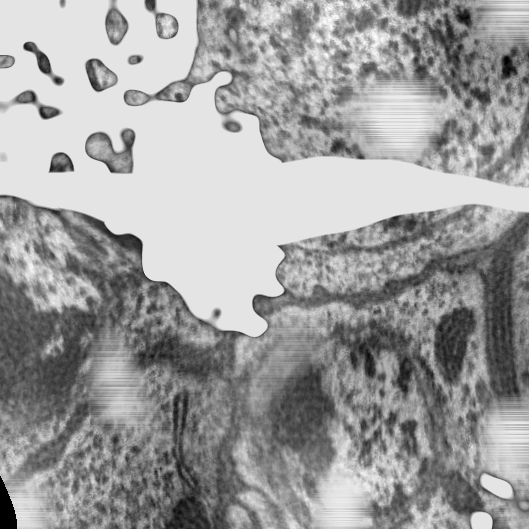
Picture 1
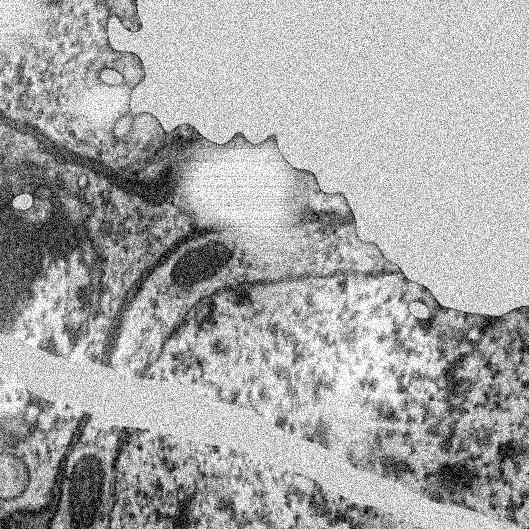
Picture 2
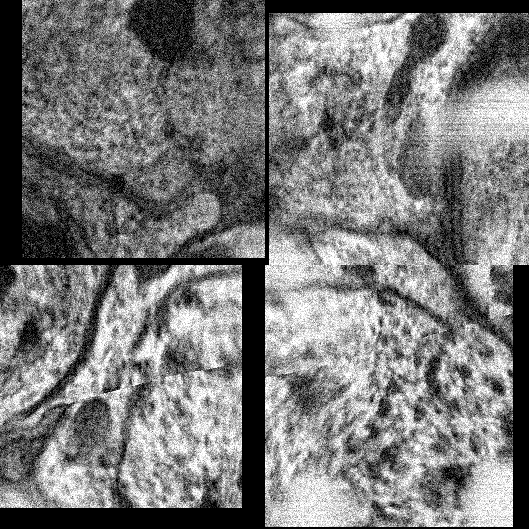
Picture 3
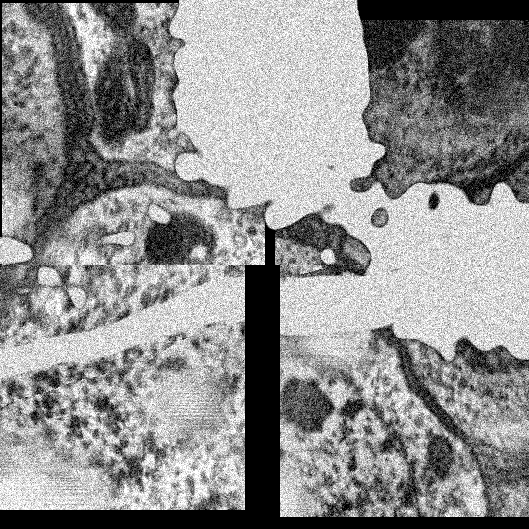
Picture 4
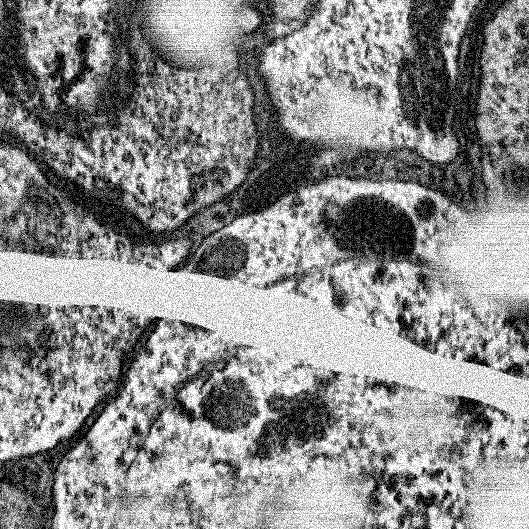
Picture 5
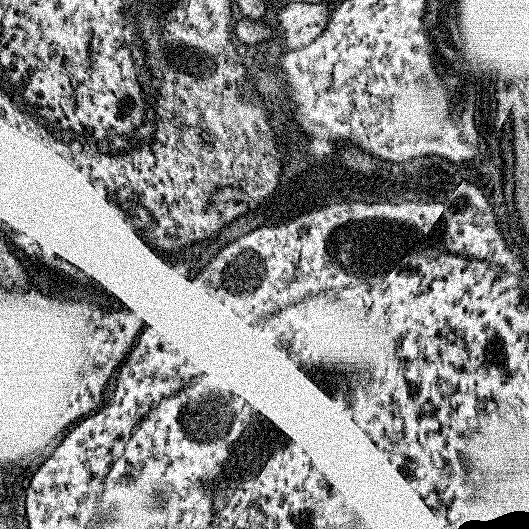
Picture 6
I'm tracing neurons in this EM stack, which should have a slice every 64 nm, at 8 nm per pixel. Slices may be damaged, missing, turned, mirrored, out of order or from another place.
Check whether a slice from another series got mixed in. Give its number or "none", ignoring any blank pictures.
none

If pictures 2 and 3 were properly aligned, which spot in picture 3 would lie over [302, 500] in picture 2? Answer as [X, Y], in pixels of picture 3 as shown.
[310, 464]

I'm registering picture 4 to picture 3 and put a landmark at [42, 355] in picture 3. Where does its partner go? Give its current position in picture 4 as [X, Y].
[463, 381]

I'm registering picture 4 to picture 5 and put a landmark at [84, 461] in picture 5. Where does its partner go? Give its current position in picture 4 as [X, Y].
[446, 448]

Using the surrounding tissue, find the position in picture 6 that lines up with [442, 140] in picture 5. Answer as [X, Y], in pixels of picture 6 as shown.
[468, 149]

